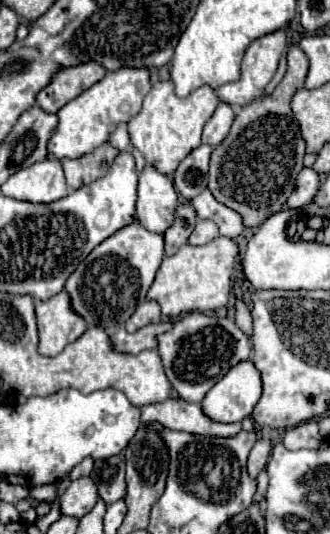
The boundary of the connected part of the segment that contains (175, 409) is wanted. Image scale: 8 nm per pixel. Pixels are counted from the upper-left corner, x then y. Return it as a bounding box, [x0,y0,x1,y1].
[142,397,242,437]

